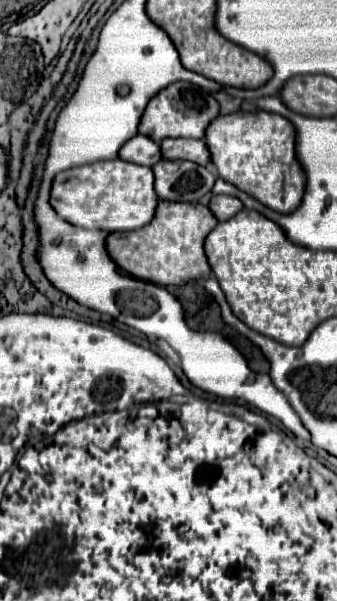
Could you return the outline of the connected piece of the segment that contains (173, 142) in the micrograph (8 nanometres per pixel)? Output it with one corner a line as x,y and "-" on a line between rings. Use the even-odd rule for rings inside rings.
166,138
160,142
162,160
190,160
202,166
210,164
210,154
204,140
190,138

